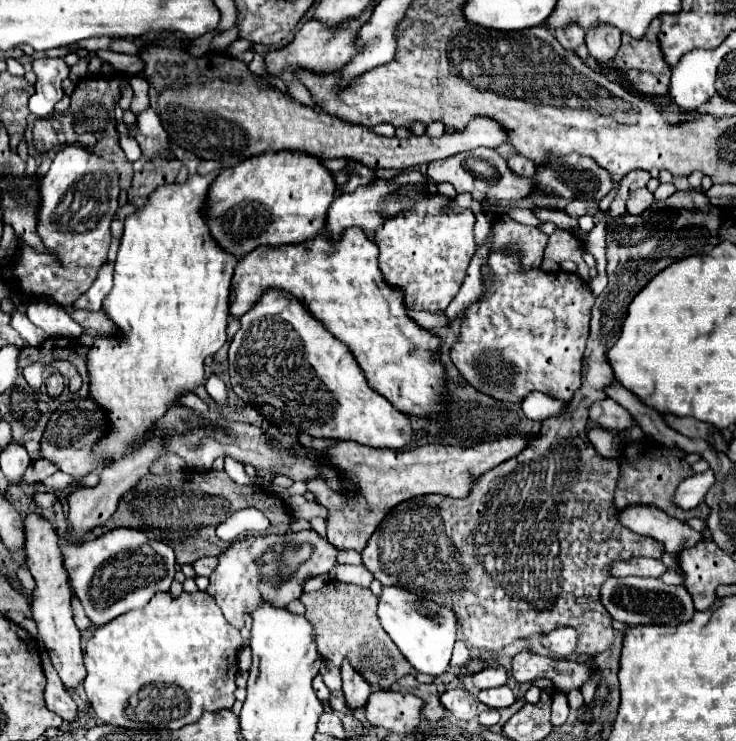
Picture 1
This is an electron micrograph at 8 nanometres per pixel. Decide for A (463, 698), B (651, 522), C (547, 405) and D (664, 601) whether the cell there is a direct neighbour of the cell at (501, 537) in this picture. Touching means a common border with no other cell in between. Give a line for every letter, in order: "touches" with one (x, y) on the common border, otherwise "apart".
A: apart
B: touches (639, 533)
C: touches (556, 413)
D: touches (601, 599)

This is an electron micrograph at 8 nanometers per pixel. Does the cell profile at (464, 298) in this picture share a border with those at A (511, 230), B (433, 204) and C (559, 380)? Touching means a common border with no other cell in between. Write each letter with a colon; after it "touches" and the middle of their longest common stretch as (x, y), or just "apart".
A: touches (488, 245)
B: touches (463, 280)
C: touches (474, 302)

